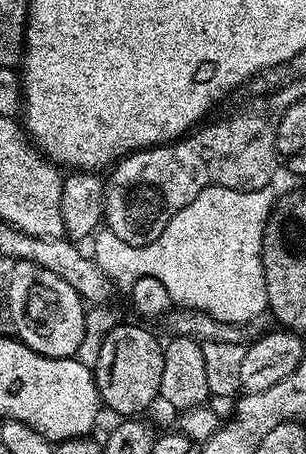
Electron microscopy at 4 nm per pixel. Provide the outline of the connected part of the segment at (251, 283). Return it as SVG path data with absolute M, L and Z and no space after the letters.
M220 186L205 188L196 194L196 198L192 198L192 202L188 202L188 206L184 206L184 210L180 210L180 214L166 223L164 234L160 234L160 238L148 246L128 246L128 242L116 238L116 234L108 230L95 232L92 237L92 258L100 270L116 278L119 285L133 284L135 276L160 278L160 282L164 282L164 286L168 286L168 290L174 294L175 301L183 304L183 309L203 312L225 324L246 326L249 320L267 311L262 239L275 201L276 192L270 188L252 186L246 192Z

